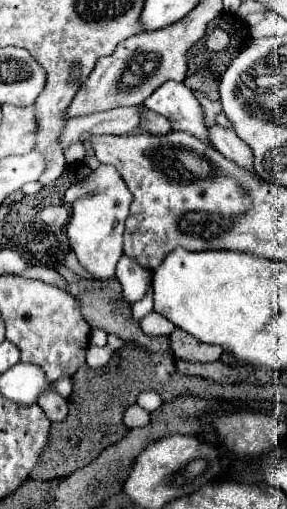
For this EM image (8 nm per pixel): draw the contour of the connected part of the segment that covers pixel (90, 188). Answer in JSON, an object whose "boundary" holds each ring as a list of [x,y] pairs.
{"boundary":[[[100,165],[84,181],[68,187],[64,201],[72,209],[70,221],[66,225],[66,235],[82,269],[86,269],[92,279],[98,281],[114,279],[116,263],[122,257],[122,233],[124,221],[128,217],[128,207],[132,203],[132,193],[120,179],[120,175],[116,175],[116,169],[112,165]]]}

